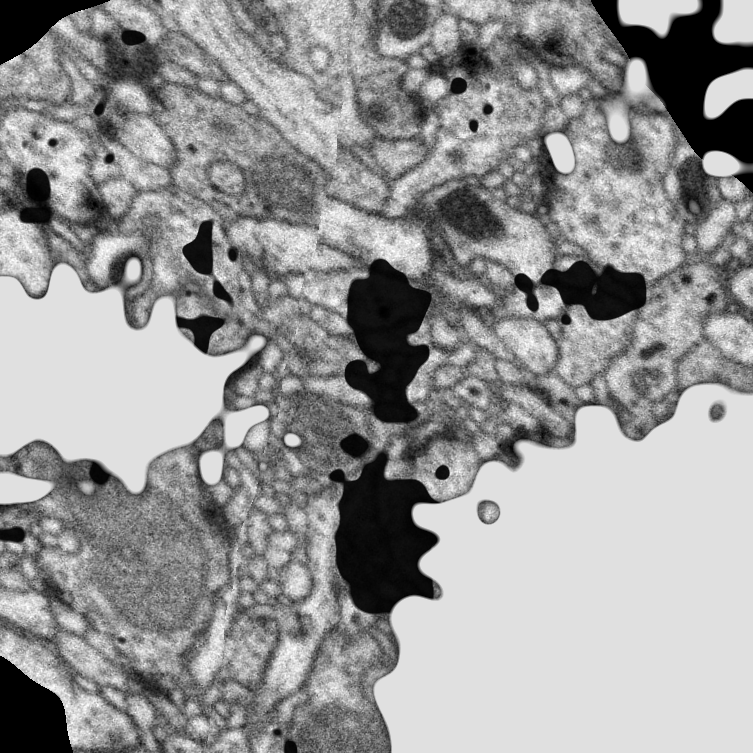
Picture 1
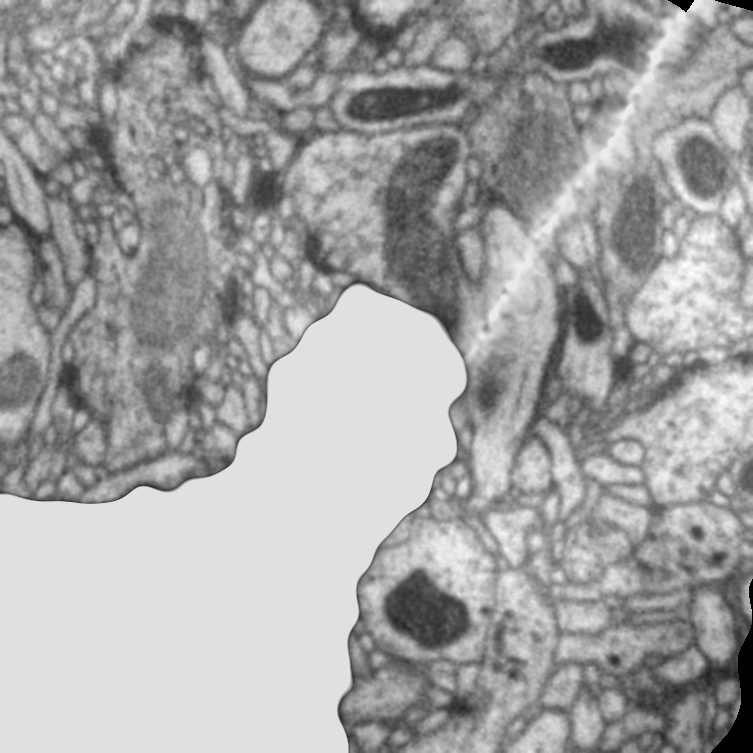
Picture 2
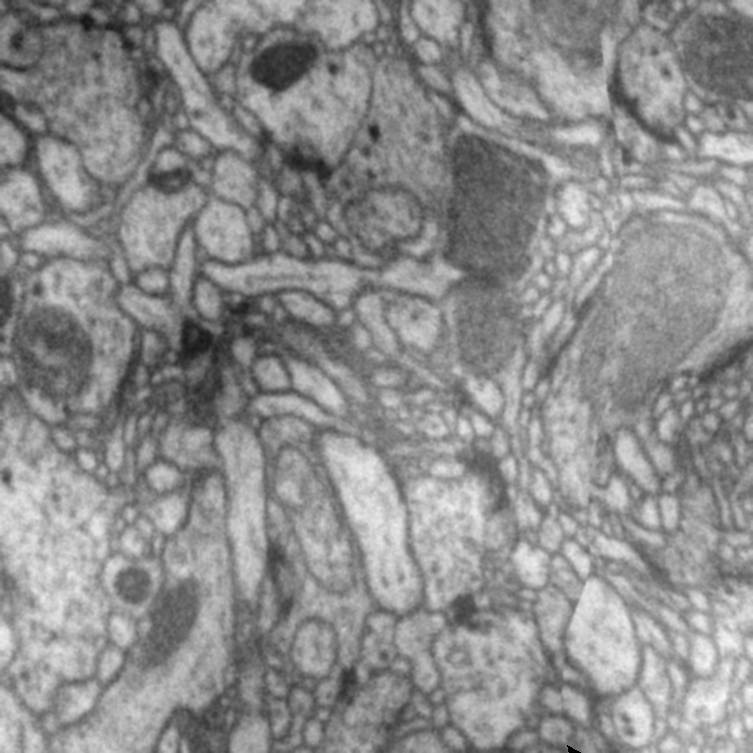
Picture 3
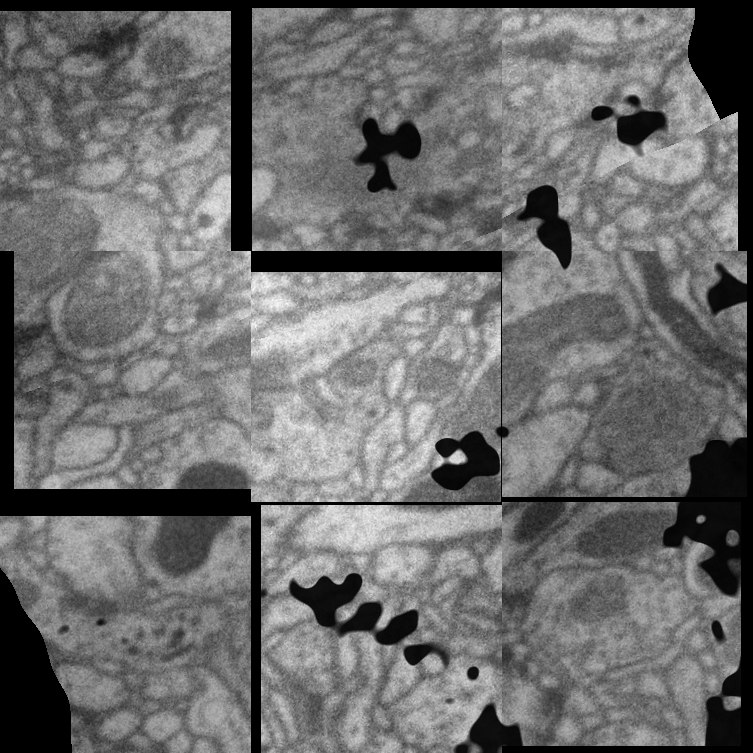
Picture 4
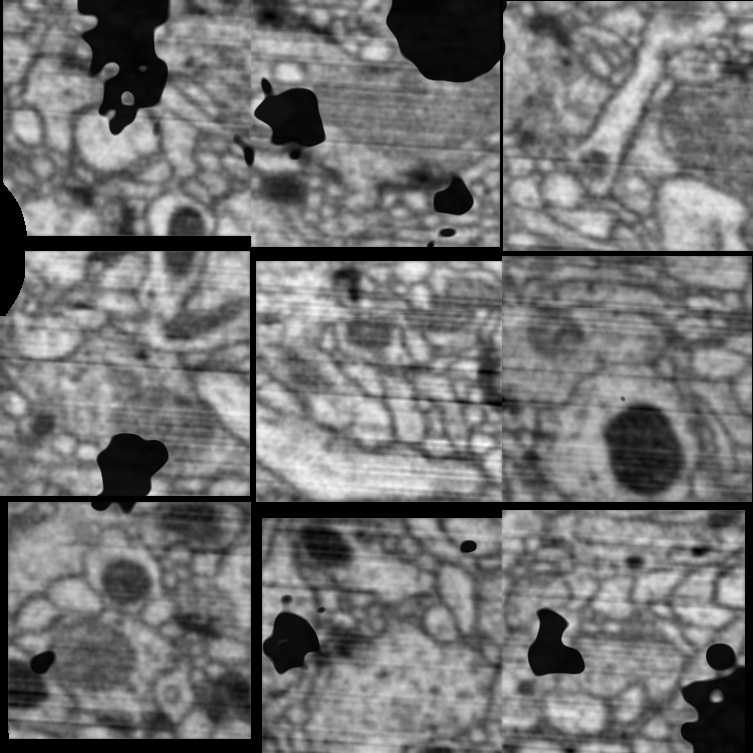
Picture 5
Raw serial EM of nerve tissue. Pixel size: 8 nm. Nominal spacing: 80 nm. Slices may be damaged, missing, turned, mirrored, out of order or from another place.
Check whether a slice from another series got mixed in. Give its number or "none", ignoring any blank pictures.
none

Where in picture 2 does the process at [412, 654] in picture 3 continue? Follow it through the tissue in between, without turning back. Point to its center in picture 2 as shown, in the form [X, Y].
[453, 52]

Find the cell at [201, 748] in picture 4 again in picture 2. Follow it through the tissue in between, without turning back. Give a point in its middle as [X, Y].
[674, 672]

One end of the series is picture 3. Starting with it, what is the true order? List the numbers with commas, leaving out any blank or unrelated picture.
3, 1, 5, 2, 4

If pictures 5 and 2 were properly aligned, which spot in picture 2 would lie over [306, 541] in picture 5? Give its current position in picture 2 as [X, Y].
[594, 321]

